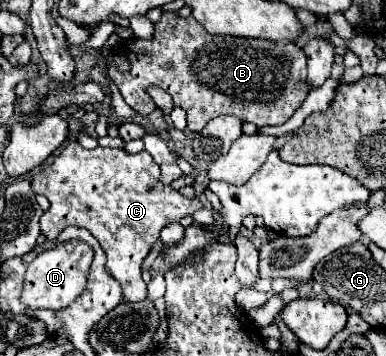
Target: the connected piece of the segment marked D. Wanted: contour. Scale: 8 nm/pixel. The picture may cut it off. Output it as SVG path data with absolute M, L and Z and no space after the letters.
M80 240L60 242L54 248L40 252L24 274L21 301L28 308L60 310L60 308L68 306L68 302L76 300L84 292L86 274L88 274L88 266L92 262L92 256L94 256L92 248Z

